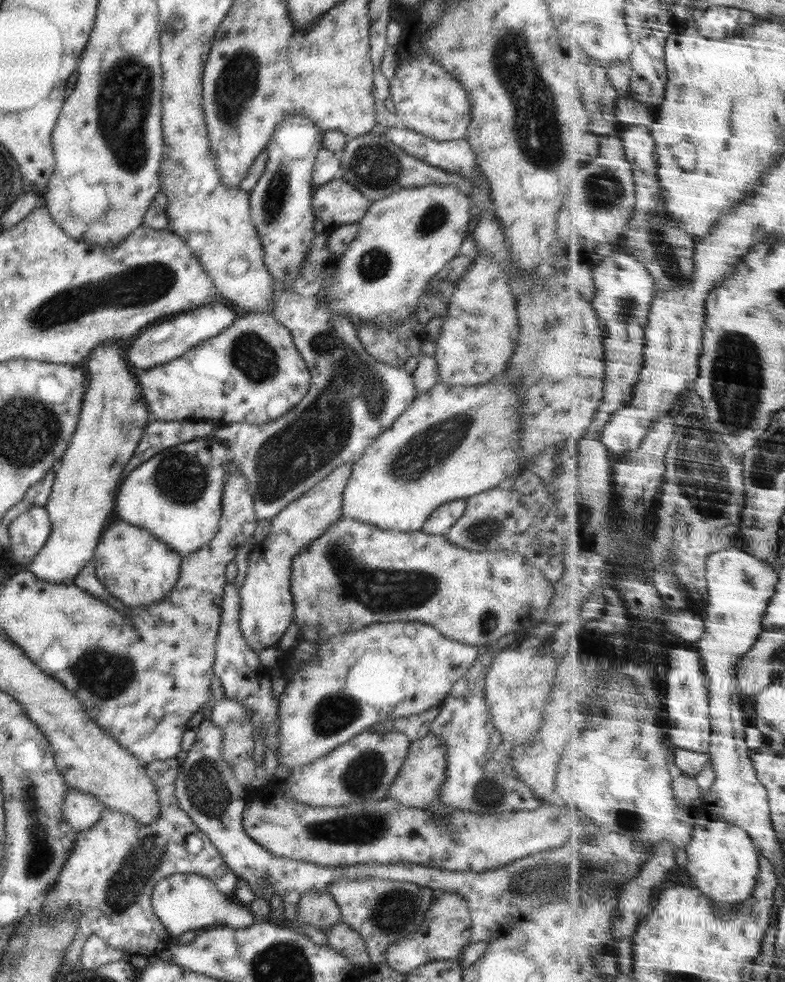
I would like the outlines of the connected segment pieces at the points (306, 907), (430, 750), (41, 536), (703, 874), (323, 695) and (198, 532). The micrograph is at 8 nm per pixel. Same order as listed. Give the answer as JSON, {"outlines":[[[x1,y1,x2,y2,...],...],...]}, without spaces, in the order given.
{"outlines":[[[313,890,301,895,296,922,324,932,342,920,339,906,334,897,328,892]],[[428,733,426,737,411,742,406,761,400,767,400,772,394,778,386,797,397,800,399,804,406,807,426,808,433,805,440,796,442,784,446,780,446,769,446,745,442,737]],[[38,505,24,511,8,526,10,554,16,562,16,569,26,567,48,540,51,522,45,507]],[[713,816,697,818,694,840,686,847,689,865,686,867,692,879,703,894,712,898,719,908,735,908,741,902,753,897,761,876,761,851,753,836,738,825,728,820]],[[417,621,372,623,316,643,319,644,317,653,290,675,278,699,280,726,276,752,279,763,284,767,301,767,314,762,378,722,408,718,441,704,452,685,463,677,481,651,446,638,433,626]],[[206,439,186,441,182,444,174,445,172,448,166,448,163,451,160,451,158,454,151,456,148,460,146,460,146,462,143,462,134,468,133,471,126,472,115,498,116,514,118,514,120,520,123,520,128,524,145,528,148,532,151,532,151,534,153,534,160,542,168,544,172,550,175,550,180,556,184,558,191,552,197,551,200,547,208,545,214,538,214,535,219,531,219,522,223,514,223,509,221,508,221,494,223,493,223,486,226,475,226,469,224,470,222,462,220,462,220,466,216,466,216,464,212,462,212,457,210,457,210,450,208,450]]]}

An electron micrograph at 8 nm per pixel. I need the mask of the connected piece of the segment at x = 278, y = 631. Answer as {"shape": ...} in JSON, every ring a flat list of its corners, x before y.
{"shape":[[347,462,335,468,326,478,317,482,300,498,293,500,271,519,267,538,256,542,249,555,248,570,240,597,240,630,246,644,259,653,262,649,274,647,293,622,294,603,290,592,291,564,303,548,316,540,338,519,342,519,343,492,353,463]]}

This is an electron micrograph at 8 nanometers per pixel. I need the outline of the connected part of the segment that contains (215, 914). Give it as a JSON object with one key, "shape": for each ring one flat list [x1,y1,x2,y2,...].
{"shape":[[176,873,170,876,167,876,166,878,163,878,162,880,159,880,156,883,156,886,154,887,154,890,152,891,151,894,151,903,153,906,153,911,155,912,155,915,159,918,159,921,166,927,167,932,170,934,170,938,176,938,177,936,183,935,185,932,188,931,203,931,206,930,207,928,213,928,214,926,226,926,226,927,230,927,230,928,246,928,247,926,250,926,252,923,256,922,256,921,261,921,262,919,267,919,268,921,274,921,276,924,278,925,289,925,289,920,287,920,285,917,283,917,283,920,280,919,278,921,275,920,271,920,269,918,269,916,267,918,257,918,252,912,250,907,246,907,245,905,240,906,238,904,232,903,232,901,230,901,228,899,228,896,226,896,225,894,222,894,217,888,216,885,214,884,214,882,212,882,212,880,210,880,209,878,200,876,200,875,195,875,192,873]]}

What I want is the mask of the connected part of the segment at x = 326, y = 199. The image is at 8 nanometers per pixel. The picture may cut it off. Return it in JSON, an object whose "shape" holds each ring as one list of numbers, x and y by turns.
{"shape":[[338,177,316,186,311,205,315,218,334,230,341,225,358,224,370,203,353,184]]}

